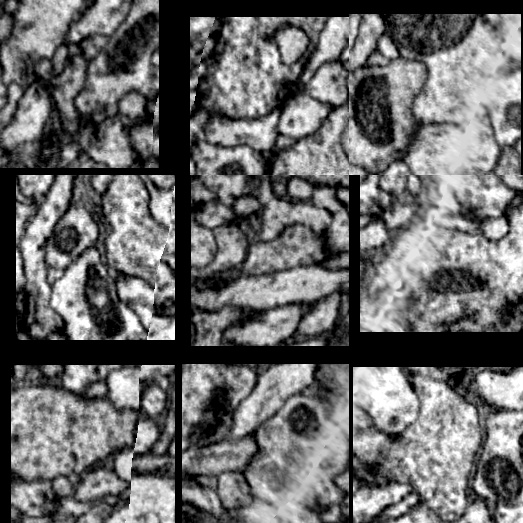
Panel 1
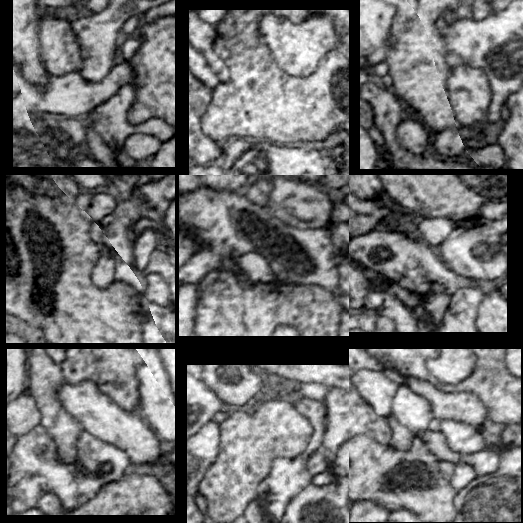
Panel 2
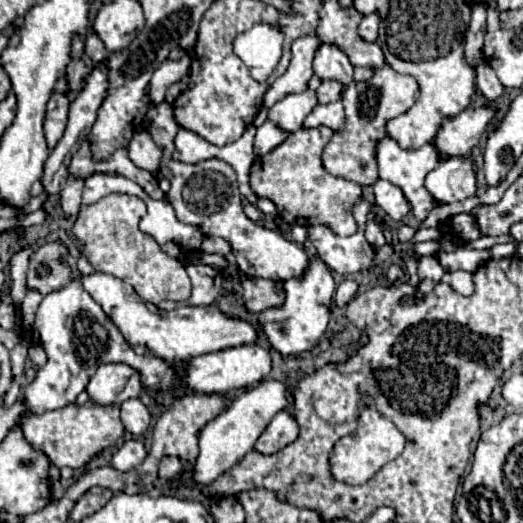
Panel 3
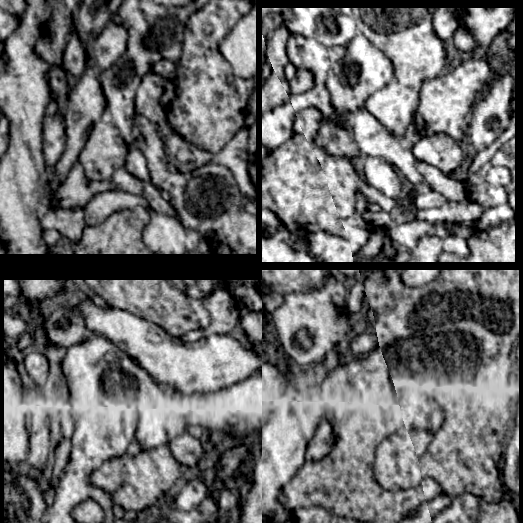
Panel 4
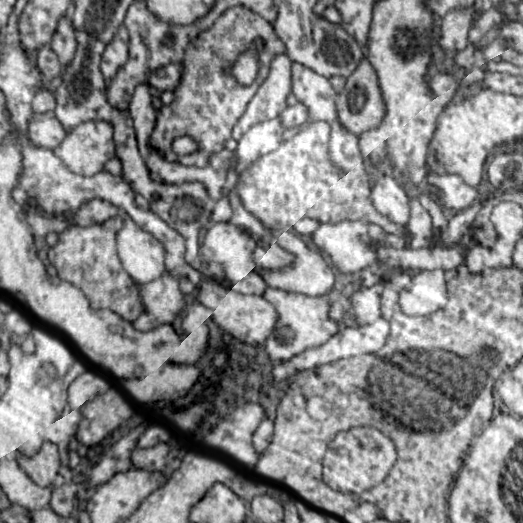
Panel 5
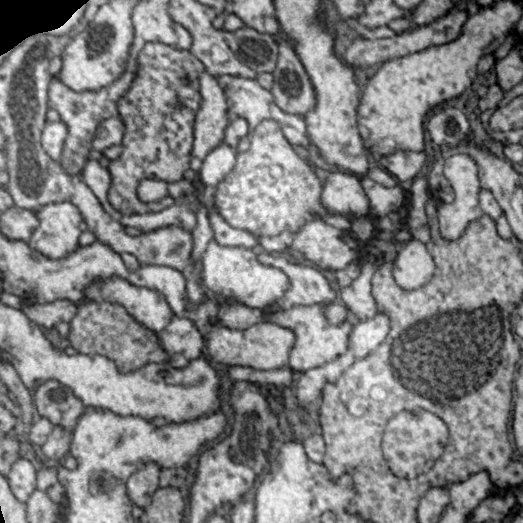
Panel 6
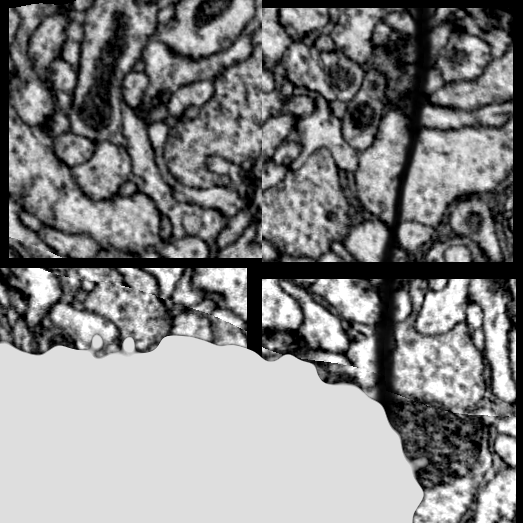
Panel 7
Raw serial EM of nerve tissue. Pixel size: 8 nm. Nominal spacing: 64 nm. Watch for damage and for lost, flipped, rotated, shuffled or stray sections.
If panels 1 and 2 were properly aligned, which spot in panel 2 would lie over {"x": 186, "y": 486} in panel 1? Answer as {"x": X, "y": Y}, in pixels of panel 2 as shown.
{"x": 17, "y": 368}

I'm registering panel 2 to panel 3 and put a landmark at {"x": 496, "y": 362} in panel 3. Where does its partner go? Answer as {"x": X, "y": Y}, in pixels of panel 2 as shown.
{"x": 32, "y": 313}

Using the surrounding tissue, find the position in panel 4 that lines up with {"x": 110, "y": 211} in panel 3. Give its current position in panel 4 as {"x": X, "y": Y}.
{"x": 115, "y": 227}

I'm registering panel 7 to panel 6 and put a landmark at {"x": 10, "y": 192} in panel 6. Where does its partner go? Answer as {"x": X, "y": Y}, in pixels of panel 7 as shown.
{"x": 72, "y": 120}

